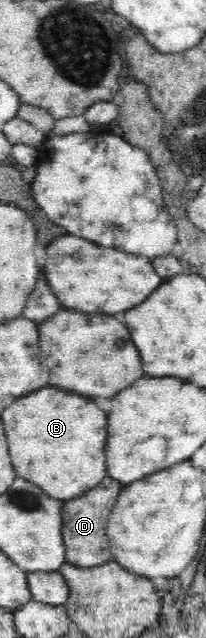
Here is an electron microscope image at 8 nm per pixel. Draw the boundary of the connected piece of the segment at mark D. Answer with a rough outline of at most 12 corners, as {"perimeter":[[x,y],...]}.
{"perimeter":[[122,486],[64,501],[65,562],[89,569],[113,560],[106,528]]}

